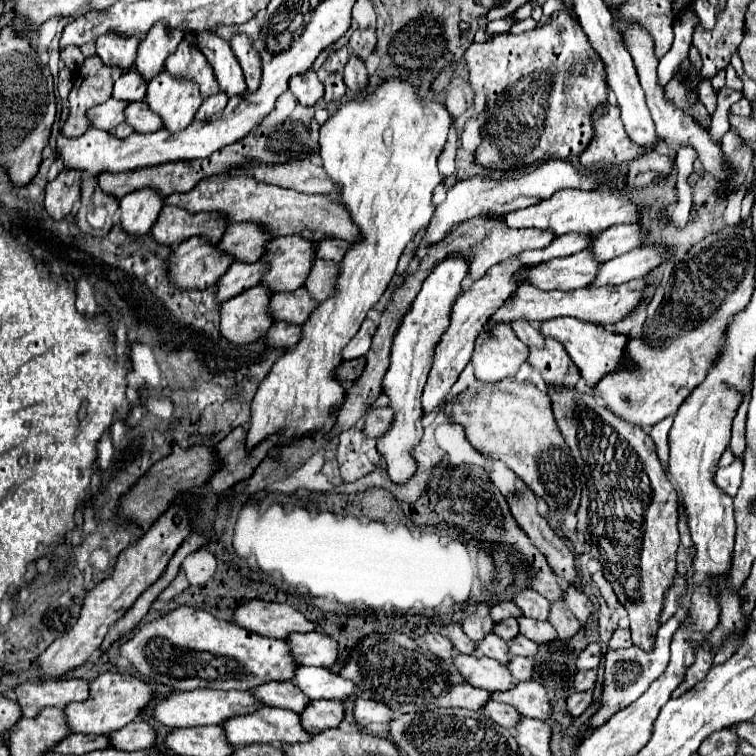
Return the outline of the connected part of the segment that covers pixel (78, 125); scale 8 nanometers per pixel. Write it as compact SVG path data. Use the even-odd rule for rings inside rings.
M98 55L86 57L82 69L76 75L74 87L68 95L70 113L62 127L62 133L66 137L80 137L82 133L88 131L90 127L88 111L112 97L114 85L112 73L114 67L104 65L104 61Z

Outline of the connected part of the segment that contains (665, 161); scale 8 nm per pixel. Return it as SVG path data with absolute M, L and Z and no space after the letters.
M652 151L628 163L628 181L630 185L644 187L652 183L660 173L670 173L670 171L674 171L674 161L666 155Z

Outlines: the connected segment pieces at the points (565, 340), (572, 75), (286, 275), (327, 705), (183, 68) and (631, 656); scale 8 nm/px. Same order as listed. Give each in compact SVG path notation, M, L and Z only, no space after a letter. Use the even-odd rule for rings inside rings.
M558 317L558 319L550 319L546 323L542 323L540 333L546 337L554 337L558 339L566 353L572 357L572 361L576 363L576 367L580 369L582 379L586 381L586 385L592 389L604 375L614 373L614 371L626 371L632 369L632 361L626 355L626 343L628 337L620 335L620 333L610 333L606 331L602 325L594 325L594 323L586 323L586 321L578 321L574 317Z
M566 11L552 15L550 23L538 25L538 29L524 31L520 35L498 35L488 43L472 43L466 51L470 67L470 83L474 93L486 93L488 111L482 127L482 145L476 151L476 159L482 167L498 173L516 171L530 163L542 163L546 159L568 159L580 155L590 143L592 111L606 101L606 73L602 61L586 39L582 27L570 19Z
M288 235L276 237L268 247L262 259L272 263L272 269L262 277L262 283L274 293L304 287L310 265L316 261L316 243L298 235Z
M312 701L302 713L302 725L310 735L318 735L324 729L334 729L344 721L344 705L340 701Z
M186 41L178 45L178 49L166 59L166 71L180 79L190 79L200 85L202 97L210 97L220 91L214 71L210 71L210 63L198 49L190 49Z
M670 617L660 629L658 629L658 635L656 635L656 645L654 645L654 651L652 653L644 653L642 649L638 647L628 647L628 649L616 649L616 651L608 651L604 655L604 661L606 661L606 671L604 671L604 705L600 707L600 711L590 719L586 731L582 735L586 735L588 731L604 725L616 711L624 709L626 705L630 705L632 701L636 701L648 687L652 681L656 681L666 665L668 665L668 657L670 657L670 641L672 641L672 635L678 631L678 617ZM630 673L630 675L628 675Z

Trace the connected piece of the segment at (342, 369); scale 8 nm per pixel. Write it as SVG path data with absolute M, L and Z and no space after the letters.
M364 357L354 359L354 361L344 361L344 363L338 367L336 375L338 375L338 379L340 379L342 383L352 383L352 381L356 381L356 379L362 375L364 367L366 367L366 359L364 359Z

